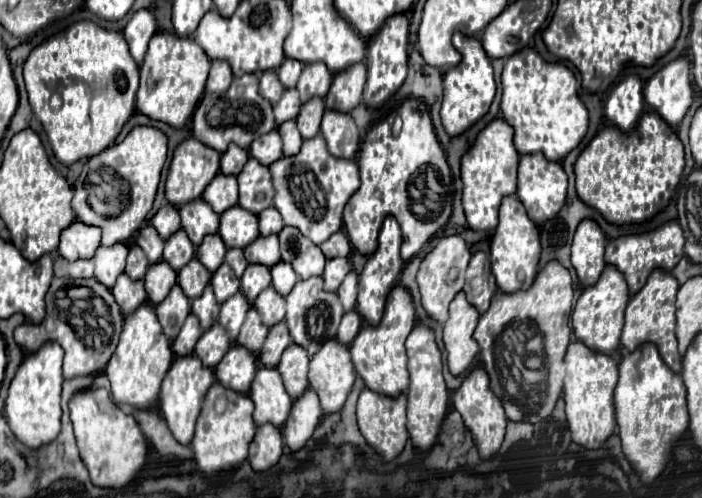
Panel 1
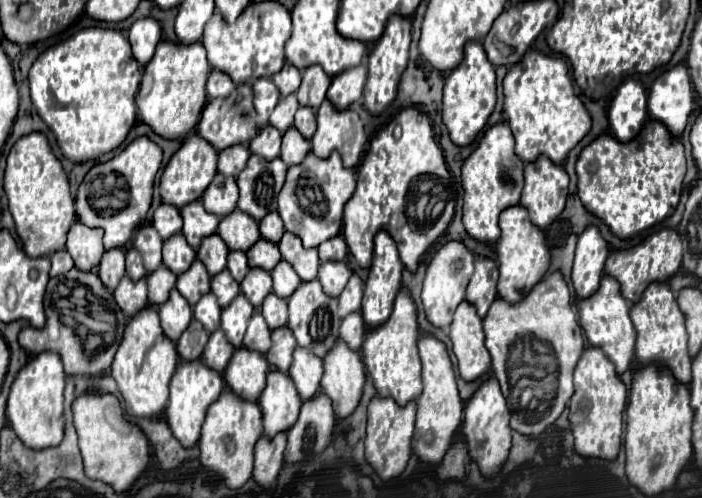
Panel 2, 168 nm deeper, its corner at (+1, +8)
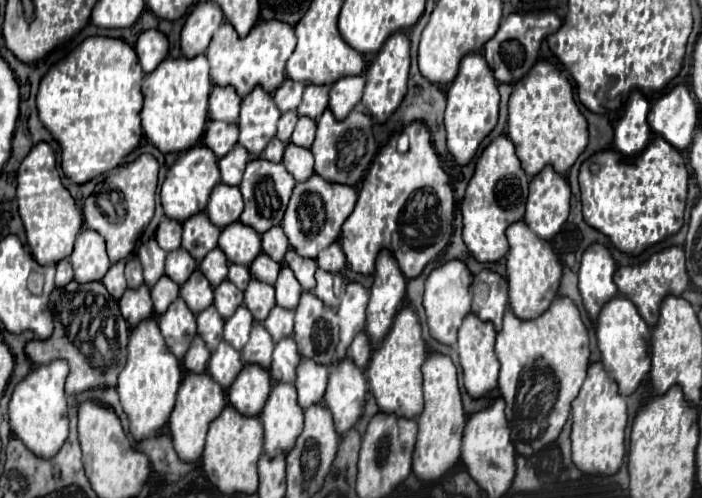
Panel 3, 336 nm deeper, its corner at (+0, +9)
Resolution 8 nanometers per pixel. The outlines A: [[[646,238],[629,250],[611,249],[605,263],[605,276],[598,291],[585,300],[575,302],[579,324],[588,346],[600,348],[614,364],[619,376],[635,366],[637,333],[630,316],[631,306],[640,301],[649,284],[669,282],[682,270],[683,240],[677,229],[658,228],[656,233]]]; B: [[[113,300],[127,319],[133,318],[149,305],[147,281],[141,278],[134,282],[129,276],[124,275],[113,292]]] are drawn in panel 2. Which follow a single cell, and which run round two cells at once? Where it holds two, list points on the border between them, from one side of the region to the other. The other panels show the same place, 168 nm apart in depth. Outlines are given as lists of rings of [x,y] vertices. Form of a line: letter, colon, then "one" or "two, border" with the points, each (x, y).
A: two, border (605, 275), (610, 275), (616, 280), (621, 294), (632, 303)
B: one

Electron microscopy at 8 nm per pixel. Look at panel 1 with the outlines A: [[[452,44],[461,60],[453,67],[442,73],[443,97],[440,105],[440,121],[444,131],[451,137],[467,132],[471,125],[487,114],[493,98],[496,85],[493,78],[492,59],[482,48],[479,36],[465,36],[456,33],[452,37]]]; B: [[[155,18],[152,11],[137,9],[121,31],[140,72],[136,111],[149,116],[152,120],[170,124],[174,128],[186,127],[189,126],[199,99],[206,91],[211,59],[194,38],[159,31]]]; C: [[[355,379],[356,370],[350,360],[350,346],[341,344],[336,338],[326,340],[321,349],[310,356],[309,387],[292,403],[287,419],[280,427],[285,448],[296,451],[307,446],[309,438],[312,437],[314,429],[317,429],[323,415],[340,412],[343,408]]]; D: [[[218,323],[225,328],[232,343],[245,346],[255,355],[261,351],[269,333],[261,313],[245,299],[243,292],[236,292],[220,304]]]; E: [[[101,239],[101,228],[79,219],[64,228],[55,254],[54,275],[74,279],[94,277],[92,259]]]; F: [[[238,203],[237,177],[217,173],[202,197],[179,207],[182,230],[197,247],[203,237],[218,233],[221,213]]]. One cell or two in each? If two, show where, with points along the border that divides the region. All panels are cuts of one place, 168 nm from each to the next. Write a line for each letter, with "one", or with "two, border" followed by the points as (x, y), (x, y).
A: one
B: two, border (158, 31), (148, 40), (143, 59), (138, 65)
C: two, border (310, 386), (316, 394), (324, 414)
D: two, border (250, 304), (245, 312), (236, 342)
E: two, border (56, 254), (67, 261), (79, 258), (91, 259)
F: two, border (202, 196), (210, 206), (219, 215)

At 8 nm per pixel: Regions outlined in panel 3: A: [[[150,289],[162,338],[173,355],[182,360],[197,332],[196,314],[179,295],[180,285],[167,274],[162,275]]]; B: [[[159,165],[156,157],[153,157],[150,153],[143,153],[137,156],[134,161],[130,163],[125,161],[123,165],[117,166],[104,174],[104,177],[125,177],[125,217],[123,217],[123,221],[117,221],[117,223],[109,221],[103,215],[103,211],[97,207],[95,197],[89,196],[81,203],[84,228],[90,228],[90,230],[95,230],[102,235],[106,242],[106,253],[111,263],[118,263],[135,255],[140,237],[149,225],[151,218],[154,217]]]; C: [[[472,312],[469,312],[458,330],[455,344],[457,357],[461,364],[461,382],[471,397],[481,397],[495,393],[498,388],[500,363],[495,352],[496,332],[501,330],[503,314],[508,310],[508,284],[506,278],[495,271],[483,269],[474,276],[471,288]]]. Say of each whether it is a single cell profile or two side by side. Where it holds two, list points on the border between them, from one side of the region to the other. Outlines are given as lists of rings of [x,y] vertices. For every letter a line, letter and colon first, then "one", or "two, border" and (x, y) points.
A: two, border (179, 296), (168, 305), (163, 313), (156, 316)
B: one
C: two, border (472, 311), (483, 320), (489, 321), (496, 331)

